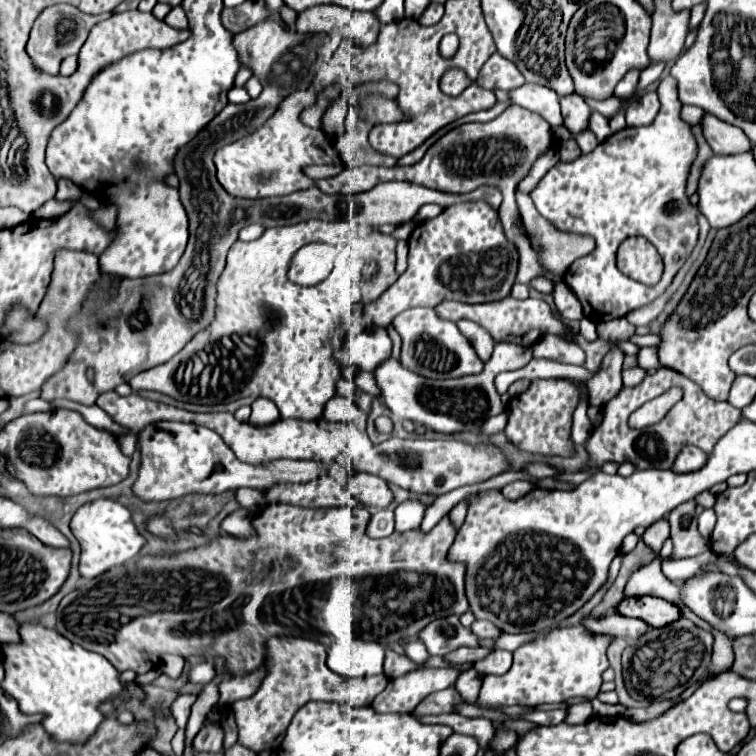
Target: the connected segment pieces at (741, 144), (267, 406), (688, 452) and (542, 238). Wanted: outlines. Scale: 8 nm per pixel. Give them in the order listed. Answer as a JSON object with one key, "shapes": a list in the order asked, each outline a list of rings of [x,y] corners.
{"shapes":[[[[706,114],[702,120],[704,126],[704,136],[708,144],[712,146],[714,154],[744,154],[752,152],[752,142],[748,142],[748,136],[744,130],[718,120],[712,114]]],[[[258,398],[252,402],[252,414],[250,414],[250,420],[248,424],[252,426],[268,426],[272,422],[276,422],[280,418],[278,414],[278,408],[272,400],[268,398]]],[[[688,446],[680,452],[680,456],[676,458],[674,466],[672,466],[672,472],[676,474],[688,474],[688,472],[696,472],[700,468],[704,468],[704,462],[708,460],[708,456],[700,450],[700,448],[694,448],[694,446]]],[[[516,190],[520,212],[525,227],[538,252],[540,264],[550,274],[564,275],[570,264],[594,250],[594,240],[588,236],[576,236],[568,232],[558,232],[546,218],[538,214],[530,196]]]]}

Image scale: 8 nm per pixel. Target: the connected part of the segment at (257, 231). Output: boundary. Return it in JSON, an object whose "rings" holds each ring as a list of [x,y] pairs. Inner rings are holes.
{"rings":[[[250,224],[240,230],[240,240],[256,240],[264,232],[262,224]]]}

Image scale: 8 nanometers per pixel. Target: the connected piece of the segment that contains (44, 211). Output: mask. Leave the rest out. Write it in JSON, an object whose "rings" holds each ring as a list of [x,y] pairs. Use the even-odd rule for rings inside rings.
{"rings":[[[52,198],[52,200],[46,202],[44,208],[38,208],[32,216],[36,216],[36,218],[60,218],[62,214],[66,214],[72,208],[72,204],[74,204],[74,200],[70,200],[70,202],[56,202],[56,198]]]}

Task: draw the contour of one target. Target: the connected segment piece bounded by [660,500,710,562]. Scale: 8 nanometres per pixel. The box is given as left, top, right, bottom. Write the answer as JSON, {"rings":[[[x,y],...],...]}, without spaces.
{"rings":[[[694,500],[684,502],[682,506],[674,508],[670,514],[670,538],[674,542],[674,552],[670,558],[662,558],[660,560],[678,560],[678,558],[686,558],[686,556],[696,556],[702,554],[710,548],[708,540],[702,538],[698,534],[696,528],[696,504]]]}

